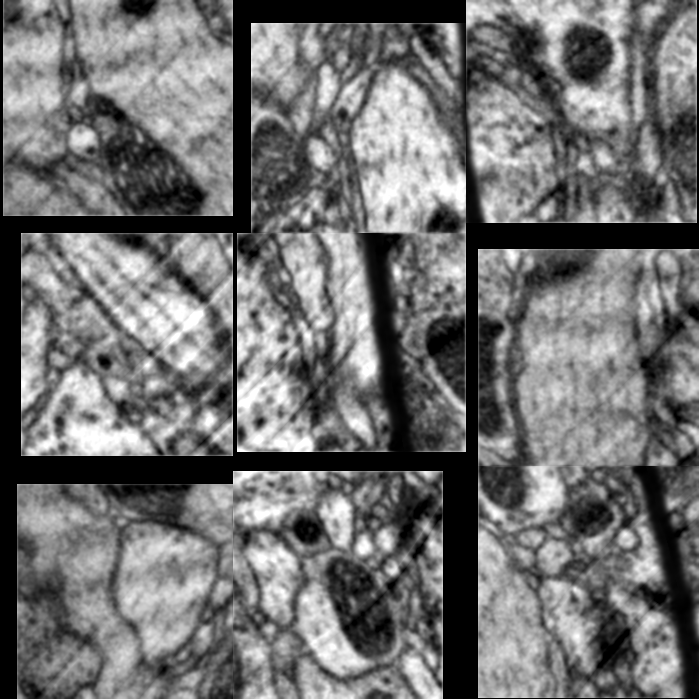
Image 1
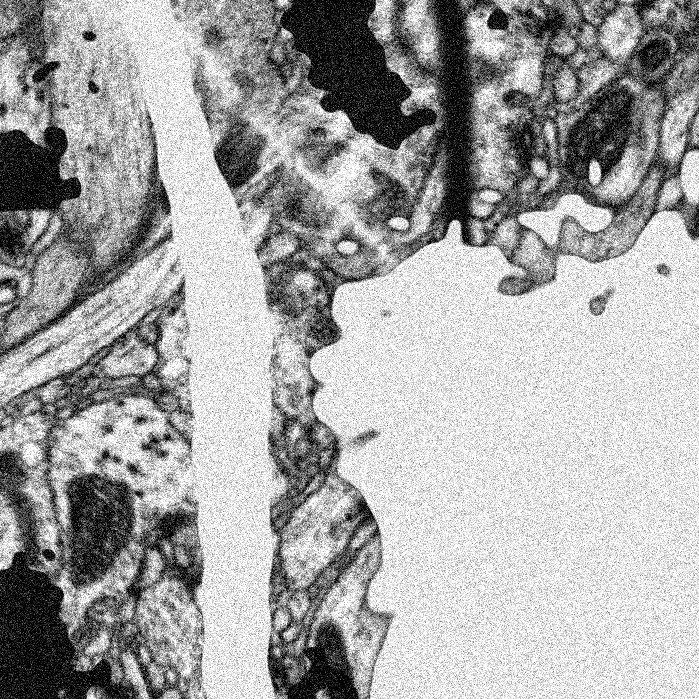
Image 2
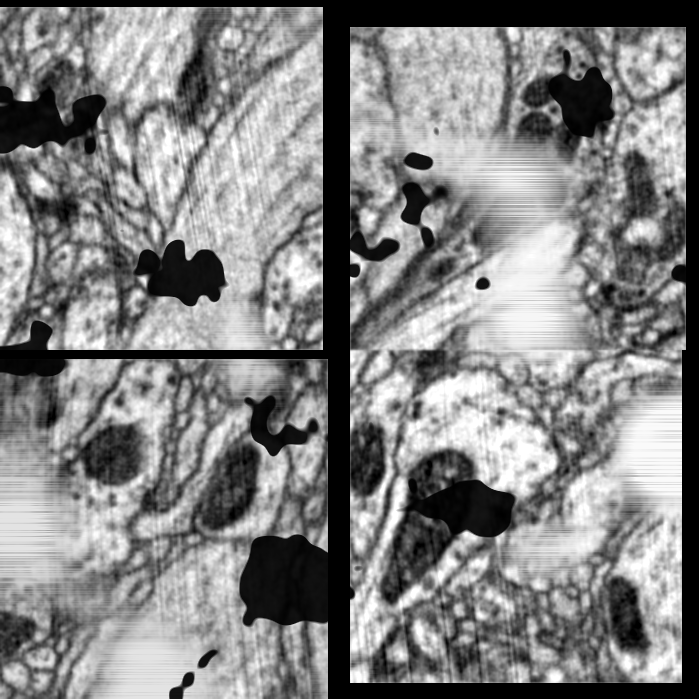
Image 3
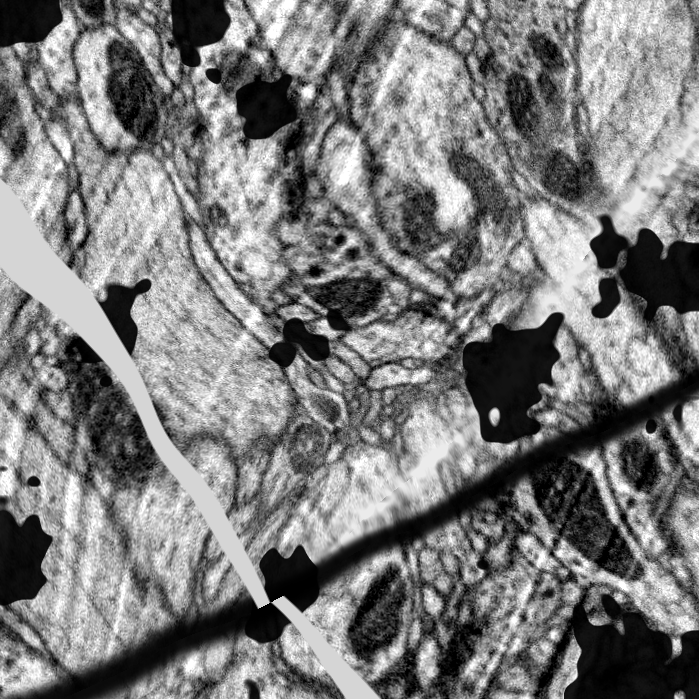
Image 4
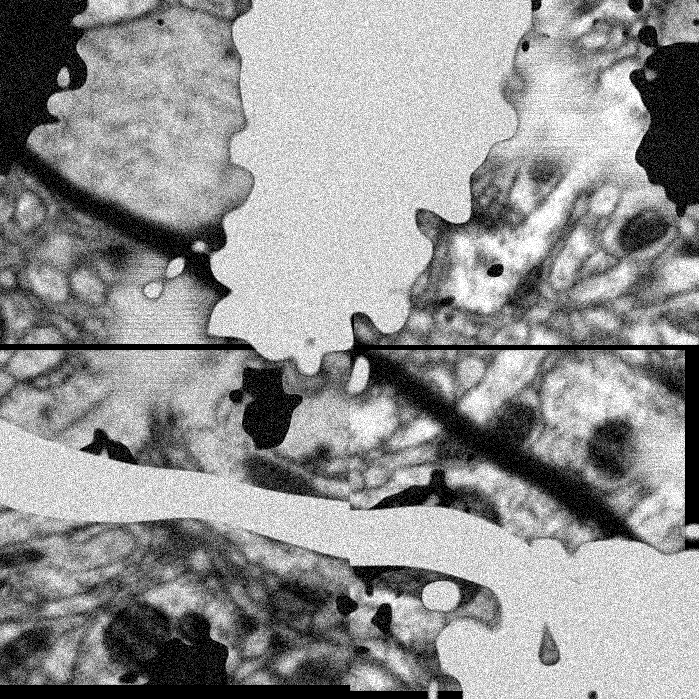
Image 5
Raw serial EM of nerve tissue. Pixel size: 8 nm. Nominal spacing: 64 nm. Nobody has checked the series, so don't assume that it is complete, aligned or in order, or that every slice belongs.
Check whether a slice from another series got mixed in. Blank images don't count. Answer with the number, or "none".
5

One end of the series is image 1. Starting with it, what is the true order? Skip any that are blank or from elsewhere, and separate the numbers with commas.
1, 2, 4, 3

